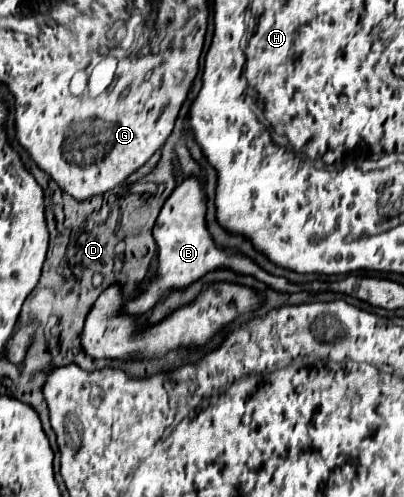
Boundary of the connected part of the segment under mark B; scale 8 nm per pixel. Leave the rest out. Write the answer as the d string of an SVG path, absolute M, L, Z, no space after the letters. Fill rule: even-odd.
M188 177L172 191L172 195L166 199L166 203L158 215L158 221L154 225L154 239L158 243L158 269L156 269L154 277L150 279L150 283L126 303L128 315L134 315L134 317L146 315L158 301L168 297L170 291L176 291L176 289L184 291L188 285L192 285L194 281L198 281L200 277L204 277L206 273L216 271L216 269L230 269L238 275L252 275L274 291L282 291L282 293L300 291L300 285L292 285L284 277L268 275L256 263L252 263L248 257L238 255L238 253L228 253L228 251L214 247L214 241L208 233L204 215L206 215L206 199L202 193L202 185L198 179Z

